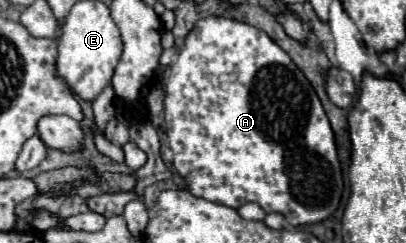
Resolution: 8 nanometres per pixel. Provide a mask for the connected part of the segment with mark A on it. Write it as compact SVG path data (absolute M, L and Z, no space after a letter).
M204 18L198 20L194 30L186 36L184 46L180 50L178 60L170 66L170 76L166 82L166 100L164 100L164 126L166 126L166 136L168 144L174 152L174 168L176 172L184 178L186 188L190 194L224 204L228 208L240 208L246 202L256 202L264 212L276 212L286 218L288 224L300 226L300 224L314 224L324 218L328 218L340 204L342 196L342 170L336 154L336 144L334 144L334 132L330 128L330 122L324 114L324 108L310 86L310 82L300 74L296 64L290 60L290 56L262 30L232 20L232 18Z

